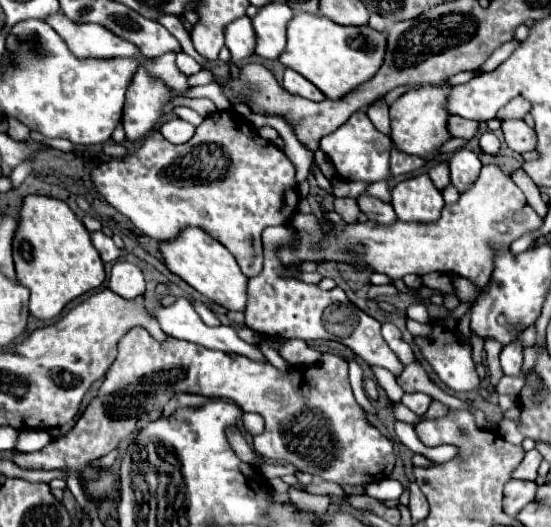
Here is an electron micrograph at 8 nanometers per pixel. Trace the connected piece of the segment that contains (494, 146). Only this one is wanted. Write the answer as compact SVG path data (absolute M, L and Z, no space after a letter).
M486 132L481 135L479 146L482 152L494 155L500 150L501 143L494 133Z

